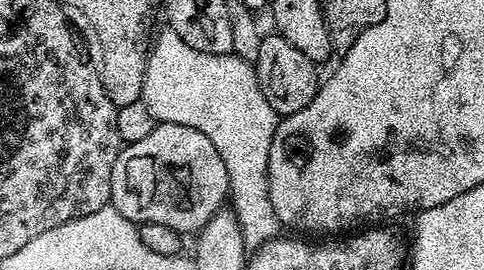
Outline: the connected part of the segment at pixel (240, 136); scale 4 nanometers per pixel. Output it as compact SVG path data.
M164 29L157 39L155 36L148 53L142 101L157 123L190 125L210 137L226 165L231 210L240 207L240 175L268 175L270 141L278 116L262 93L253 64L233 54L202 53L186 45L178 33Z

